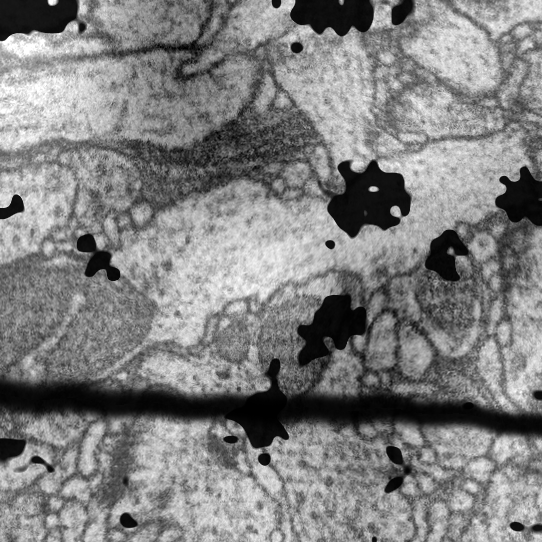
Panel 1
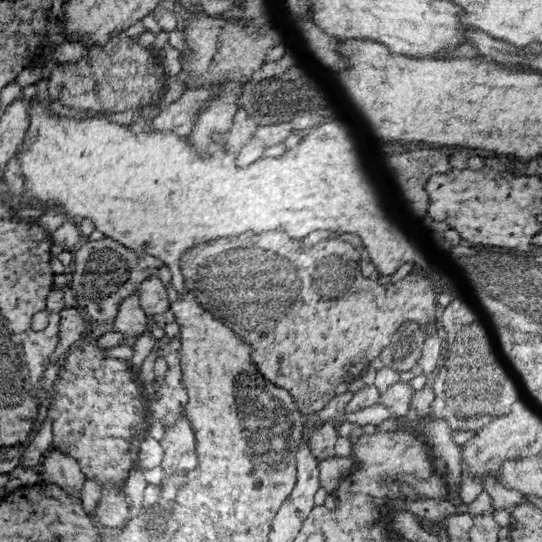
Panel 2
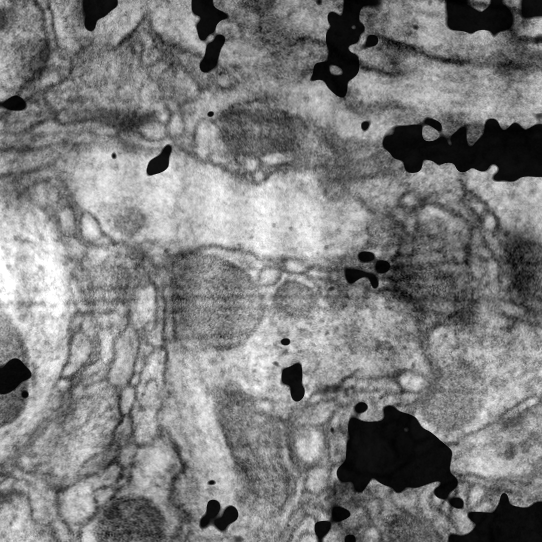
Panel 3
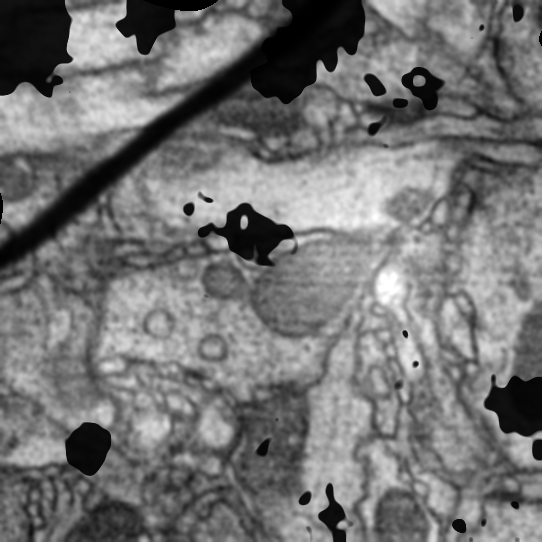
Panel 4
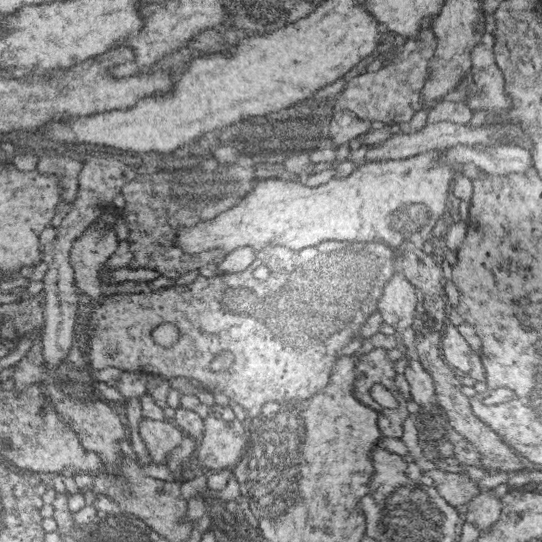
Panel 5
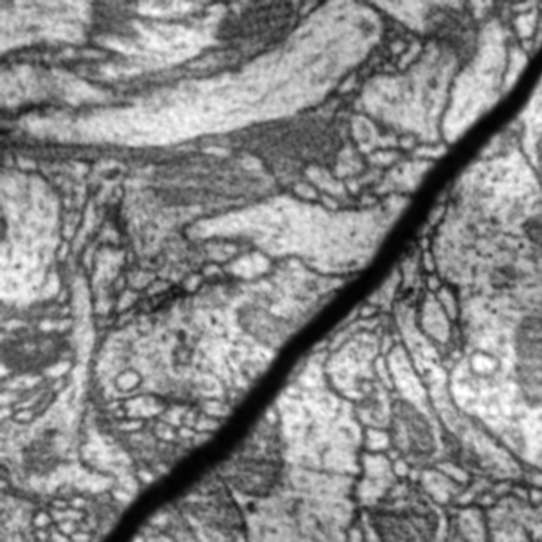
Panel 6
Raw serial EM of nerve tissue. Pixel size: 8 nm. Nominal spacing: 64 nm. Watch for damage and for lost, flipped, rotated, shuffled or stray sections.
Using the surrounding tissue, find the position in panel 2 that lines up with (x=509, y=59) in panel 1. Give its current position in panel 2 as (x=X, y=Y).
(x=45, y=9)

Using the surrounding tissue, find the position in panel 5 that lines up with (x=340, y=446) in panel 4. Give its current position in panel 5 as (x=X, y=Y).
(x=341, y=449)

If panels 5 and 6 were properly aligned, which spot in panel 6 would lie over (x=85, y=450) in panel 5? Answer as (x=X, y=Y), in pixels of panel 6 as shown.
(x=83, y=473)

